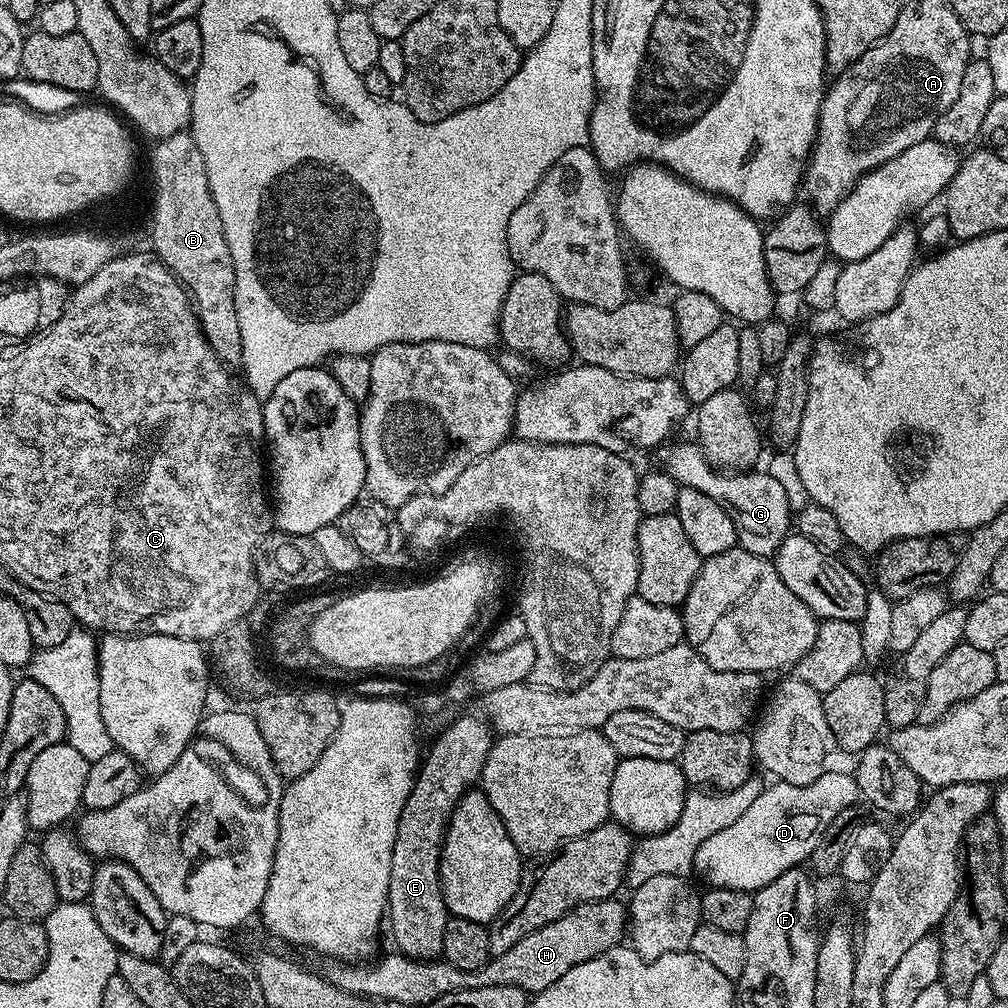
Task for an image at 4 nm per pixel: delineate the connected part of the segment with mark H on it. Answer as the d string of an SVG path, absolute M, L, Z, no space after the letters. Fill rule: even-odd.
M620 898L595 900L589 904L580 904L561 920L534 930L534 934L526 934L522 942L514 942L506 954L492 956L488 964L478 970L458 970L440 958L423 962L391 954L382 957L377 964L369 963L367 966L357 966L352 962L329 963L326 979L350 994L371 996L376 1000L393 1000L406 1006L427 1006L434 1002L434 998L455 992L458 988L518 986L523 992L535 994L546 990L546 986L554 986L554 982L558 982L562 974L574 970L574 966L582 966L582 962L590 962L595 956L617 947L623 941L620 940L623 936L625 939L629 928L630 912L625 901L623 904Z

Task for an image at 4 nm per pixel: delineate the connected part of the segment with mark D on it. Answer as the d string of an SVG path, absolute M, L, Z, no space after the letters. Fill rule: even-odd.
M833 768L806 786L783 781L772 784L765 787L737 822L706 838L695 852L693 869L696 874L707 876L711 887L752 894L765 888L786 870L803 865L828 832L834 818L852 806L850 796L859 795L855 777L849 771Z

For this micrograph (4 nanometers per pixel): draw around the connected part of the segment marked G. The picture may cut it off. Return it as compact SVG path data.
M665 443L655 453L656 460L660 463L657 464L659 471L670 474L670 478L674 478L681 486L702 490L702 494L714 498L718 506L726 509L734 522L739 547L750 554L758 554L765 558L775 557L778 546L782 546L794 524L794 504L792 508L783 482L768 472L760 472L761 470L747 472L717 470L704 457L699 443L672 443Z

